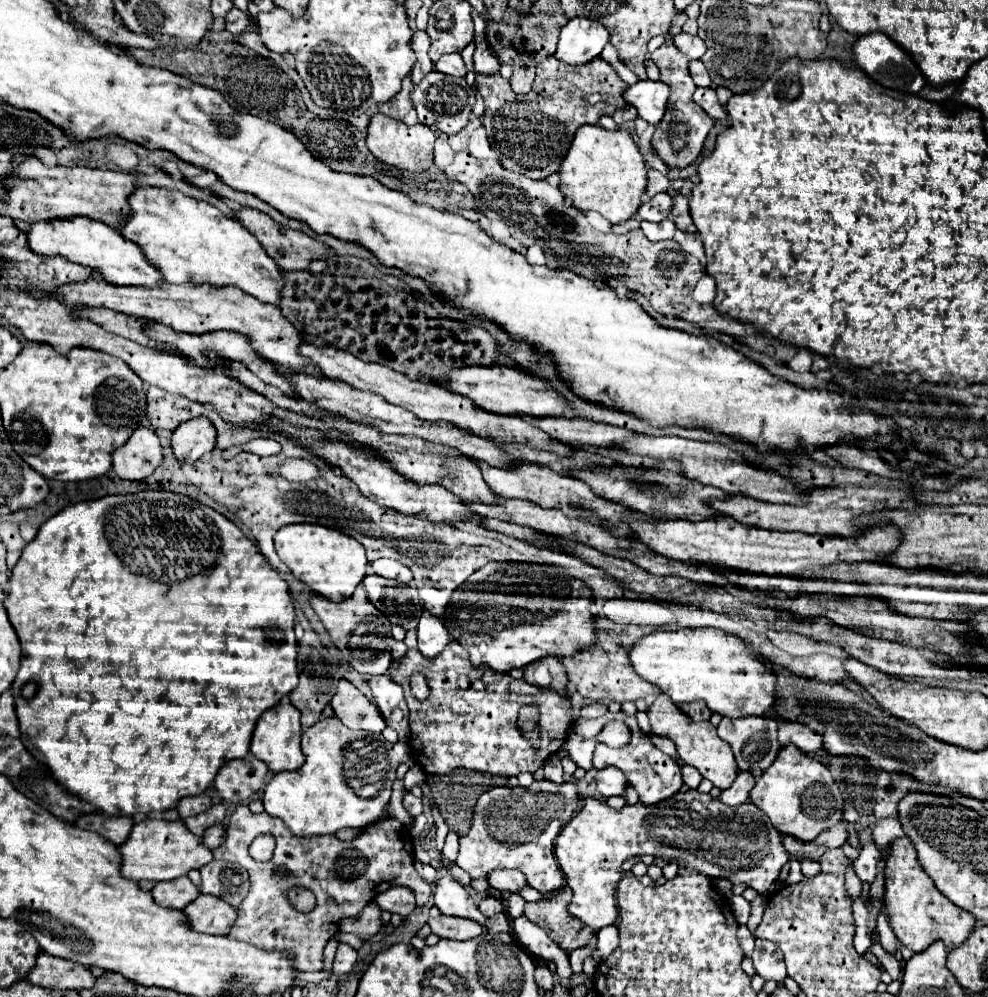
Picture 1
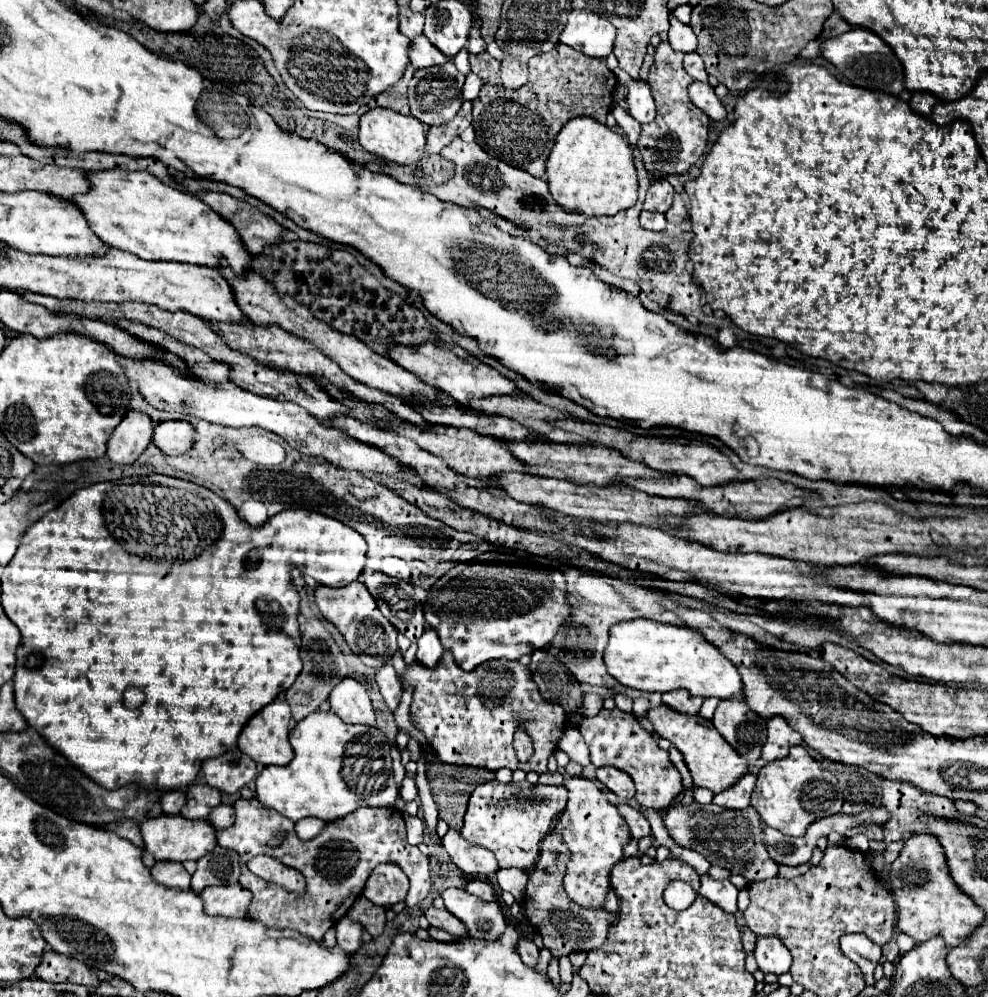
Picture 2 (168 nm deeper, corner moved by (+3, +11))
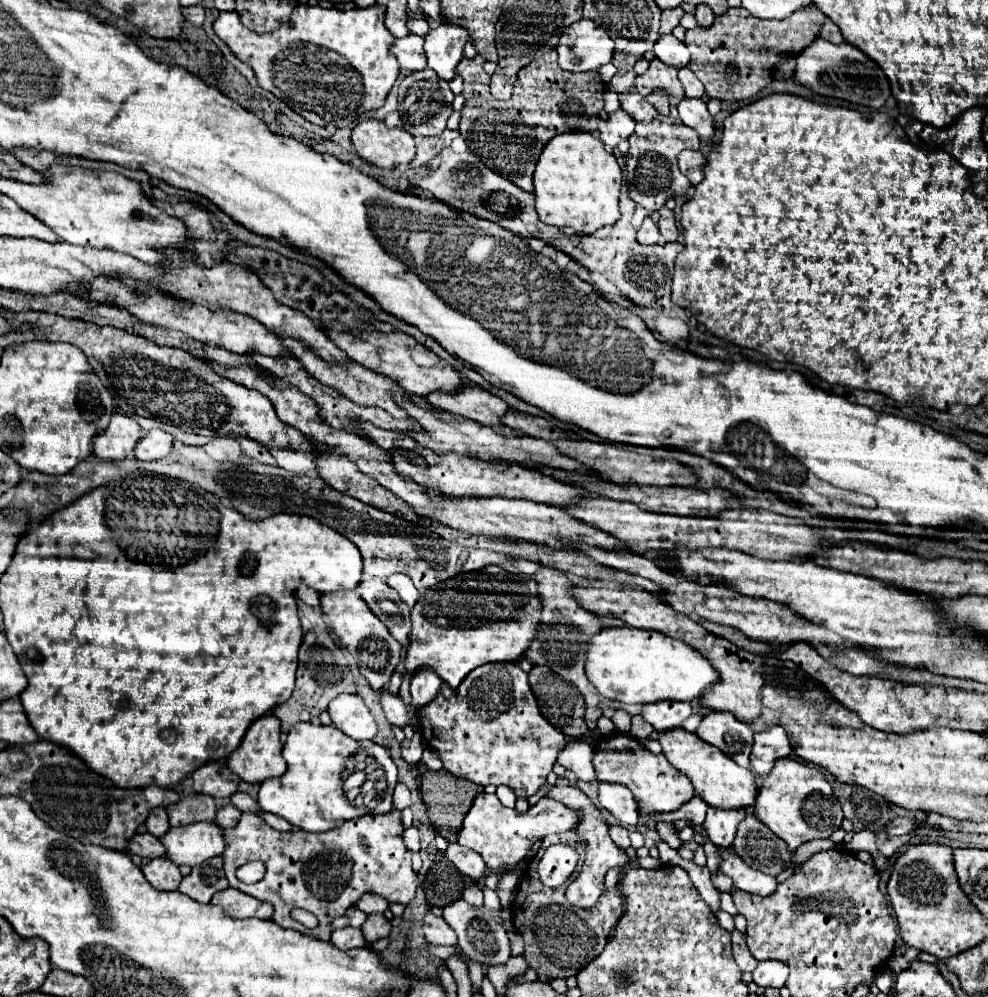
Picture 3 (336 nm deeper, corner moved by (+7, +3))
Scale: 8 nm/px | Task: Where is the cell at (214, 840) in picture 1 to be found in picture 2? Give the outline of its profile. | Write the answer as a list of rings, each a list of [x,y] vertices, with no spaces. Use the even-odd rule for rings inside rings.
[[[218,805],[216,809],[212,809],[212,813],[208,815],[208,821],[210,825],[216,829],[216,831],[222,831],[222,829],[228,829],[234,821],[234,813],[232,813],[232,805]]]

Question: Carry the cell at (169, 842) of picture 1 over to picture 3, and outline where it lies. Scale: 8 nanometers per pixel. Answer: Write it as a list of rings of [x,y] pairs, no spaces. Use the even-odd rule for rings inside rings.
[[[200,821],[184,827],[170,829],[162,839],[162,845],[168,851],[168,859],[176,865],[196,867],[212,857],[224,853],[224,829],[214,821]]]

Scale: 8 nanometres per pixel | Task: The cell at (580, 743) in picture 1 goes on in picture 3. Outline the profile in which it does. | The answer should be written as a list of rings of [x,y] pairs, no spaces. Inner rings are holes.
[[[570,741],[562,749],[562,753],[558,757],[558,763],[564,769],[570,769],[572,773],[576,773],[578,779],[592,783],[592,781],[596,781],[592,757],[594,757],[594,749],[588,743],[584,743],[584,741]]]

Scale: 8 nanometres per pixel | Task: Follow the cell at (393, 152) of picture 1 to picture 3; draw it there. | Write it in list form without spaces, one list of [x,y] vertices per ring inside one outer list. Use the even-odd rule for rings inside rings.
[[[376,119],[360,121],[352,129],[352,143],[364,161],[380,169],[392,169],[396,165],[410,163],[416,155],[414,137],[406,129],[388,129]]]

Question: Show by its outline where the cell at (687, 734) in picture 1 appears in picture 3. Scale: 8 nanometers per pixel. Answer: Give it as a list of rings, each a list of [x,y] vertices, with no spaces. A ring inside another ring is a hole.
[[[672,729],[668,733],[660,733],[660,745],[666,759],[684,775],[688,775],[694,783],[696,795],[702,797],[710,807],[718,809],[748,809],[754,805],[758,795],[756,777],[750,769],[736,765],[730,757],[720,753],[720,749],[712,749],[712,745],[704,745],[694,733]]]

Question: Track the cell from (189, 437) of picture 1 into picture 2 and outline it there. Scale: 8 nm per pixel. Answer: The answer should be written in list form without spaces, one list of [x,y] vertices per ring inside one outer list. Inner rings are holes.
[[[162,421],[154,429],[154,445],[158,445],[166,455],[182,455],[194,445],[194,425],[188,421]]]

